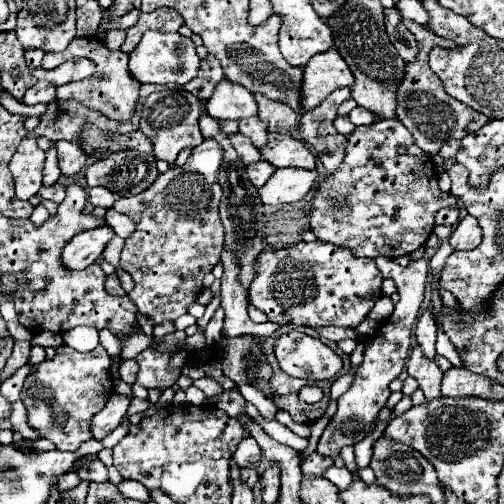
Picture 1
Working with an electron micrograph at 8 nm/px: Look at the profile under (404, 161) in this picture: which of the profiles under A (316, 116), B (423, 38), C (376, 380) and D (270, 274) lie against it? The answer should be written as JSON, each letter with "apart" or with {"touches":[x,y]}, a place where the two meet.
{"A":{"touches":[343,159]},"B":{"touches":[414,138]},"C":{"touches":[385,256]},"D":{"touches":[349,248]}}

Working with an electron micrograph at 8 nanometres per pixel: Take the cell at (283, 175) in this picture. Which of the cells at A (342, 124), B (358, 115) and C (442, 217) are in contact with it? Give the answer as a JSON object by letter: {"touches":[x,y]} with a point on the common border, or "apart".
{"A":"apart","B":"apart","C":"apart"}

